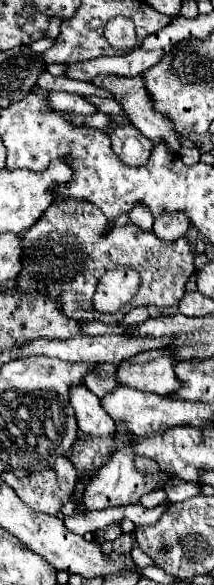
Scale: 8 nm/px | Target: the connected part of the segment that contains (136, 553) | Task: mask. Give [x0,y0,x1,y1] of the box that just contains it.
[130,542,156,569]

